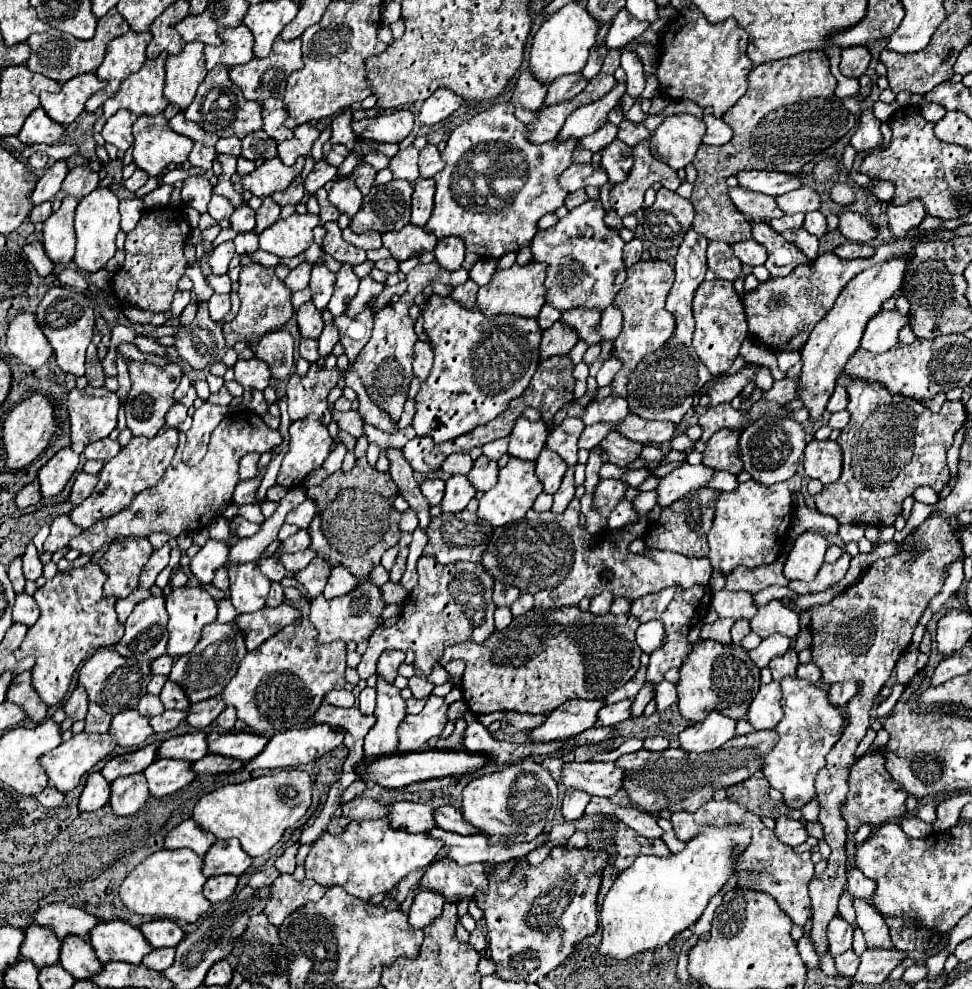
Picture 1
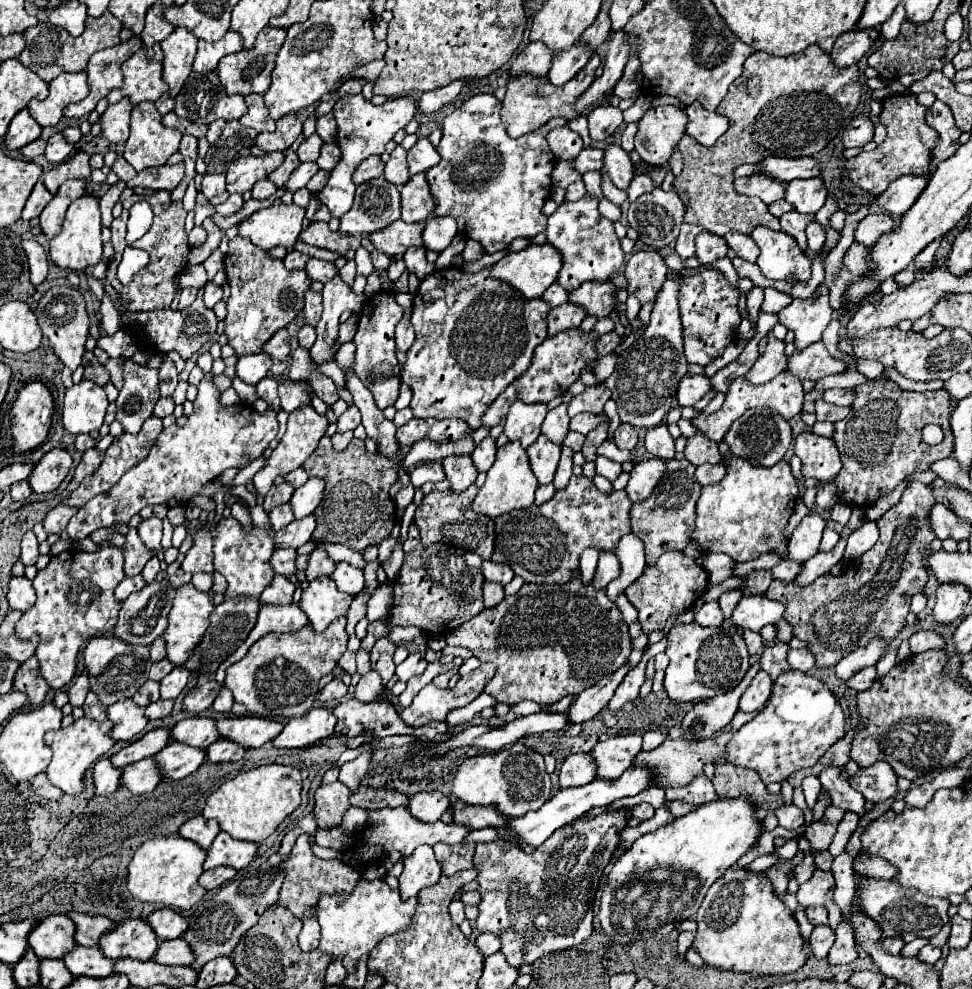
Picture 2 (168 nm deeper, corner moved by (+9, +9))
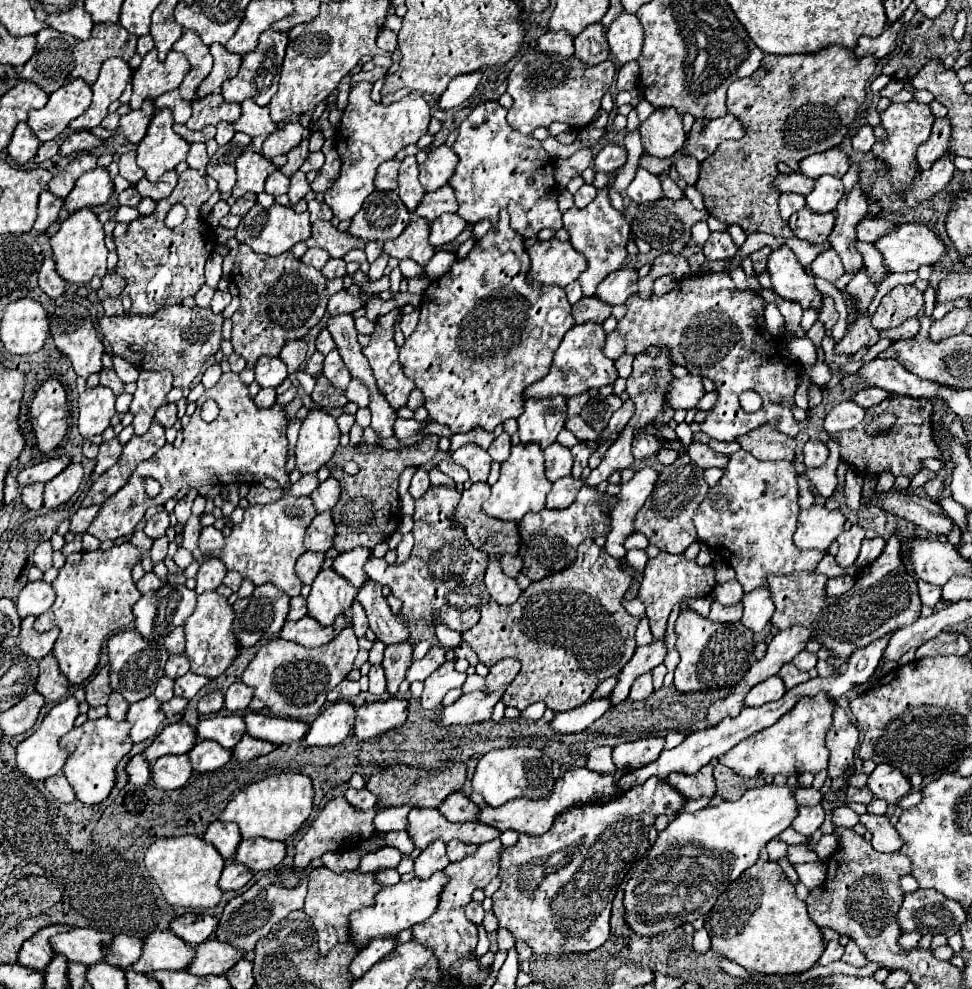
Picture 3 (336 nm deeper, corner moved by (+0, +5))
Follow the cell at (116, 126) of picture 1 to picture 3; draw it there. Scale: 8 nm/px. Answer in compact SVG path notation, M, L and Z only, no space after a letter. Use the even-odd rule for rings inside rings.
M146 100L140 110L130 110L128 114L120 116L120 130L124 132L124 136L126 136L130 142L138 144L138 142L144 138L146 128L148 128L154 112L156 112L154 102L152 102L152 100ZM150 104L152 104L152 106L150 106ZM150 112L152 112L152 114L150 114Z

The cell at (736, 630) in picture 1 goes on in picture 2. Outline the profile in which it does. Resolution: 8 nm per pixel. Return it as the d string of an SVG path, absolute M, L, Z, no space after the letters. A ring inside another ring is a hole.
M733 590L733 592L727 592L727 594L723 594L721 598L719 598L719 604L721 604L721 610L723 610L723 616L725 616L725 620L729 622L731 620L731 614L733 614L733 608L739 604L739 600L741 600L741 592L737 592L737 590Z

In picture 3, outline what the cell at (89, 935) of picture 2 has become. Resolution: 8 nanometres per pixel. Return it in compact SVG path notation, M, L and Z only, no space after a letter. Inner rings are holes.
M118 934L118 936L114 936L114 942L108 948L106 960L112 966L128 970L134 964L134 960L138 960L140 954L142 954L142 938Z

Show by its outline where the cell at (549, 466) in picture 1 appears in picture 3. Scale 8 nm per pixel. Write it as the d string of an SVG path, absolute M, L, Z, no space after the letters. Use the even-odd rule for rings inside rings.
M552 444L550 448L544 450L546 458L546 478L550 482L556 482L562 476L568 476L572 472L572 454L566 446L562 444Z

